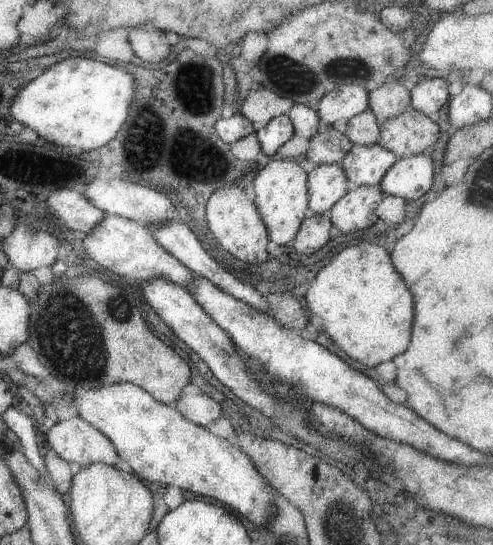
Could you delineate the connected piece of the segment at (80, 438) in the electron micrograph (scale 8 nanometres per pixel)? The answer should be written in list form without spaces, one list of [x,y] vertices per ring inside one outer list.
[[[79,415],[52,423],[45,433],[49,447],[74,468],[91,463],[115,467],[120,460],[109,439]]]

